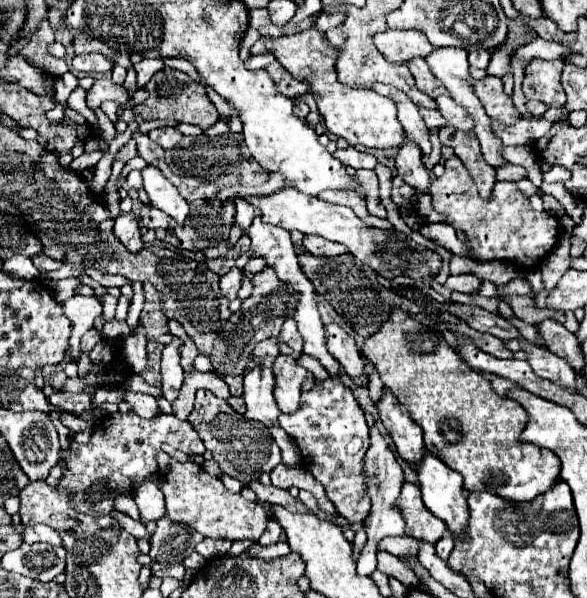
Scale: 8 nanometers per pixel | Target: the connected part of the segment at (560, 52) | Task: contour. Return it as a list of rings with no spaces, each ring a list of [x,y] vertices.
[[[535,38],[529,44],[525,44],[523,48],[519,48],[517,56],[513,58],[513,76],[515,76],[515,84],[521,84],[523,80],[523,60],[531,60],[531,58],[541,58],[541,60],[565,60],[569,56],[569,50],[563,44],[557,42],[547,42],[543,38]]]

